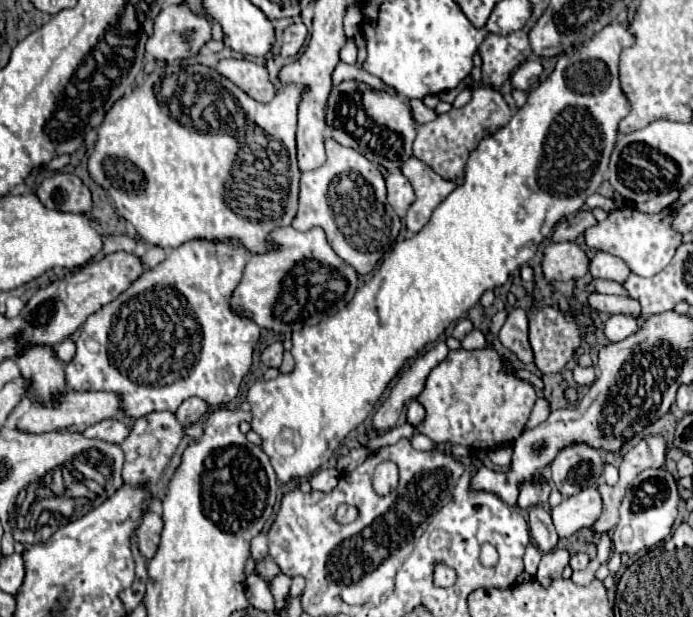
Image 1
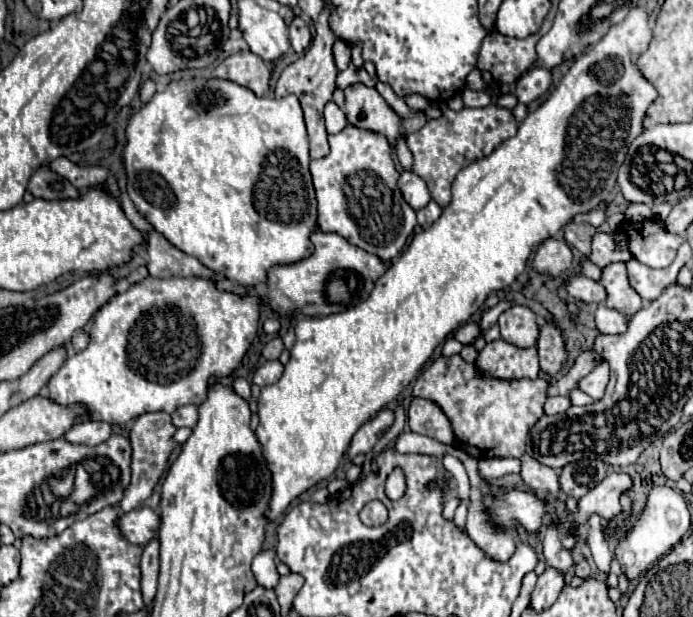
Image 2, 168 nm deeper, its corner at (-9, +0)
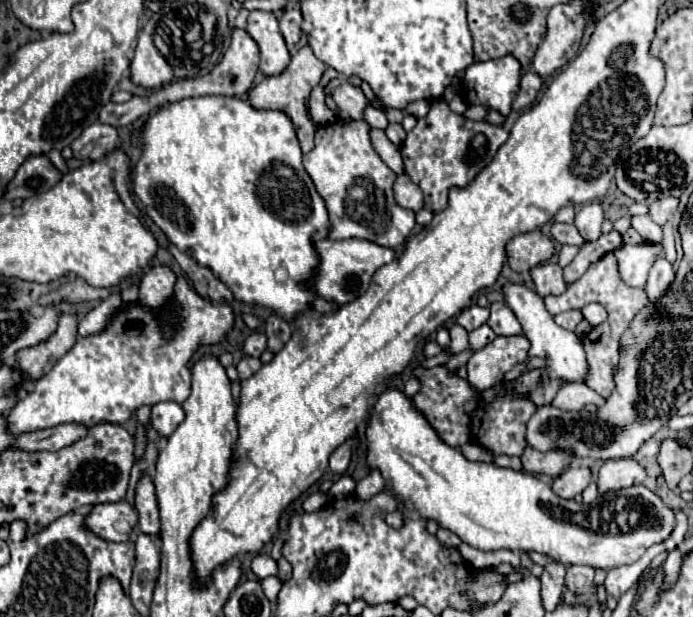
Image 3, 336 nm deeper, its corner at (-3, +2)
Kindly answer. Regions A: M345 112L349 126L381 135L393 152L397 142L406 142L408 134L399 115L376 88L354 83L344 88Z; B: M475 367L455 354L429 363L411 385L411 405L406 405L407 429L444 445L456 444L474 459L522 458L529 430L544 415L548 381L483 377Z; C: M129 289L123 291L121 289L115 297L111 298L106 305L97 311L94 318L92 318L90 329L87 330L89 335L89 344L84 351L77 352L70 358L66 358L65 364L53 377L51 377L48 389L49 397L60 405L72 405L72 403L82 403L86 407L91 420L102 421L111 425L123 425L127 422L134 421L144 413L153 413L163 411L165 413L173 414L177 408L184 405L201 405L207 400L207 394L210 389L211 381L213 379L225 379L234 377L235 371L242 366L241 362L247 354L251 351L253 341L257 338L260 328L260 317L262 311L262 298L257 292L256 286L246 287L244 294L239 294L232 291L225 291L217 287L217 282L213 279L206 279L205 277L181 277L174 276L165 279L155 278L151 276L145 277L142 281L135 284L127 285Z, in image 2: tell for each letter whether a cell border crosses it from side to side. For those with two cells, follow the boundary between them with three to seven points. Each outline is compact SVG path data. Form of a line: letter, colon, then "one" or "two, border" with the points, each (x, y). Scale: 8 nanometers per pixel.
A: one
B: two, border (411, 398), (420, 397), (432, 400), (448, 420), (455, 442)
C: one

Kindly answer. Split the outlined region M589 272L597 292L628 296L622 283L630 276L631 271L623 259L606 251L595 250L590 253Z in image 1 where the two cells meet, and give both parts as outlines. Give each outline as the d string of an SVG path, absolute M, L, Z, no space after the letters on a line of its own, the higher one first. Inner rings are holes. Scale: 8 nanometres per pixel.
M602 250L590 253L589 272L593 278L604 278L620 284L631 274L623 259Z
M593 278L591 282L597 292L611 295L628 296L628 293L624 287L622 287L622 284L617 283L617 281L611 281L604 278Z

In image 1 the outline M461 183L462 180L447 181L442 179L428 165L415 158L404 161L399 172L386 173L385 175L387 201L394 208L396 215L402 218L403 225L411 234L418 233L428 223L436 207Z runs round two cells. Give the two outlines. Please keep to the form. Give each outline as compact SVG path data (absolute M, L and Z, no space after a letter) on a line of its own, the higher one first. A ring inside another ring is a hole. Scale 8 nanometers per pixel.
M415 158L404 161L399 172L410 181L415 191L416 199L410 205L406 216L402 218L406 229L415 234L428 223L432 212L457 185L462 183L462 180L444 180L428 165Z
M401 172L386 173L387 201L389 201L398 217L404 218L410 205L416 199L415 191Z

